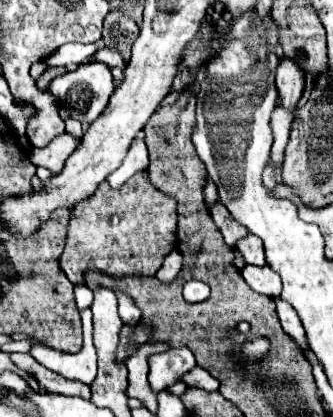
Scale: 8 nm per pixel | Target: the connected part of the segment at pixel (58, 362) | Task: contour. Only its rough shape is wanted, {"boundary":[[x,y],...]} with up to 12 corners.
{"boundary":[[91,309],[80,311],[82,349],[62,355],[36,345],[30,355],[66,379],[96,377]]}

